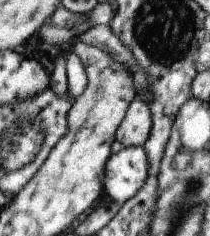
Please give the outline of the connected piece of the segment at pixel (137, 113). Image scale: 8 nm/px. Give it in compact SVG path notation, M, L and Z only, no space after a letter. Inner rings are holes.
M137 97L128 107L128 113L126 113L126 117L124 117L118 131L116 131L115 140L122 143L124 148L143 147L151 129L152 116L150 107L144 103L144 100Z

